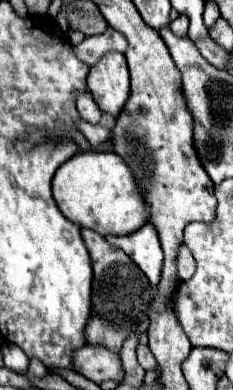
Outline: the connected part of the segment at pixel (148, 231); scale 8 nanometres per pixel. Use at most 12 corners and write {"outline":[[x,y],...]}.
{"outline":[[149,223],[131,235],[107,241],[123,249],[147,275],[159,283],[163,251]]}

